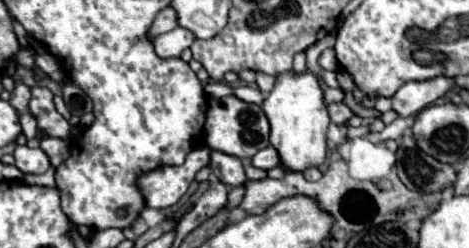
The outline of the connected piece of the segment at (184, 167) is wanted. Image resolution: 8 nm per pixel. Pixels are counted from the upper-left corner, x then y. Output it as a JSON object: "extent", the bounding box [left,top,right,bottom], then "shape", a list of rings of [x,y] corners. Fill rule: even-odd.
{"extent":[138,144,212,210],"shape":[[[200,144],[186,156],[184,164],[160,166],[142,174],[138,178],[138,188],[144,196],[146,206],[156,210],[174,206],[188,190],[196,172],[210,162],[210,152],[212,150],[206,144]]]}

